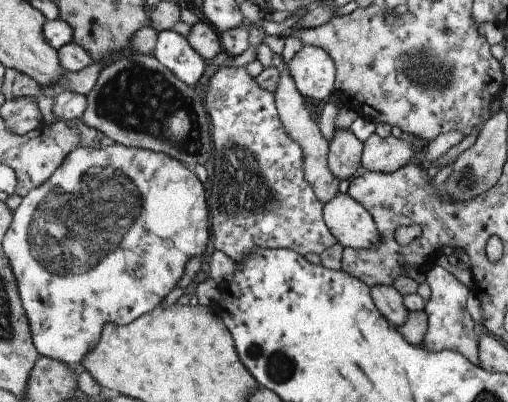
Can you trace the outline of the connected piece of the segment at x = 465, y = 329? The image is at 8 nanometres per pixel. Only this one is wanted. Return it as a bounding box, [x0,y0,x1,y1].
[422,267,480,365]

